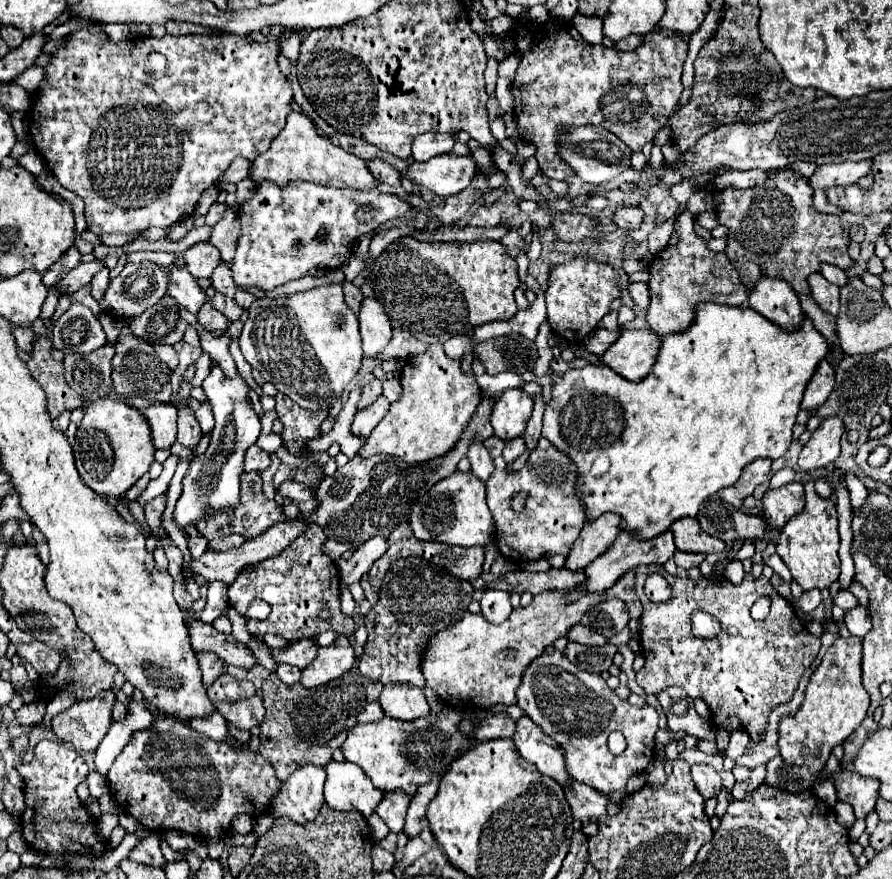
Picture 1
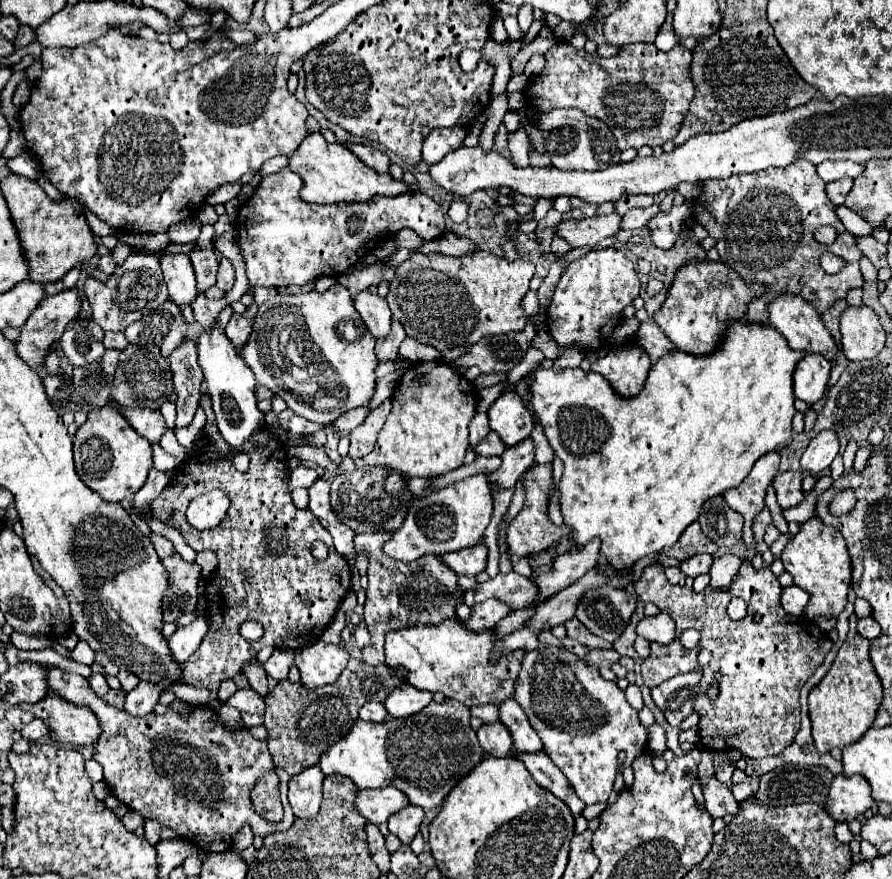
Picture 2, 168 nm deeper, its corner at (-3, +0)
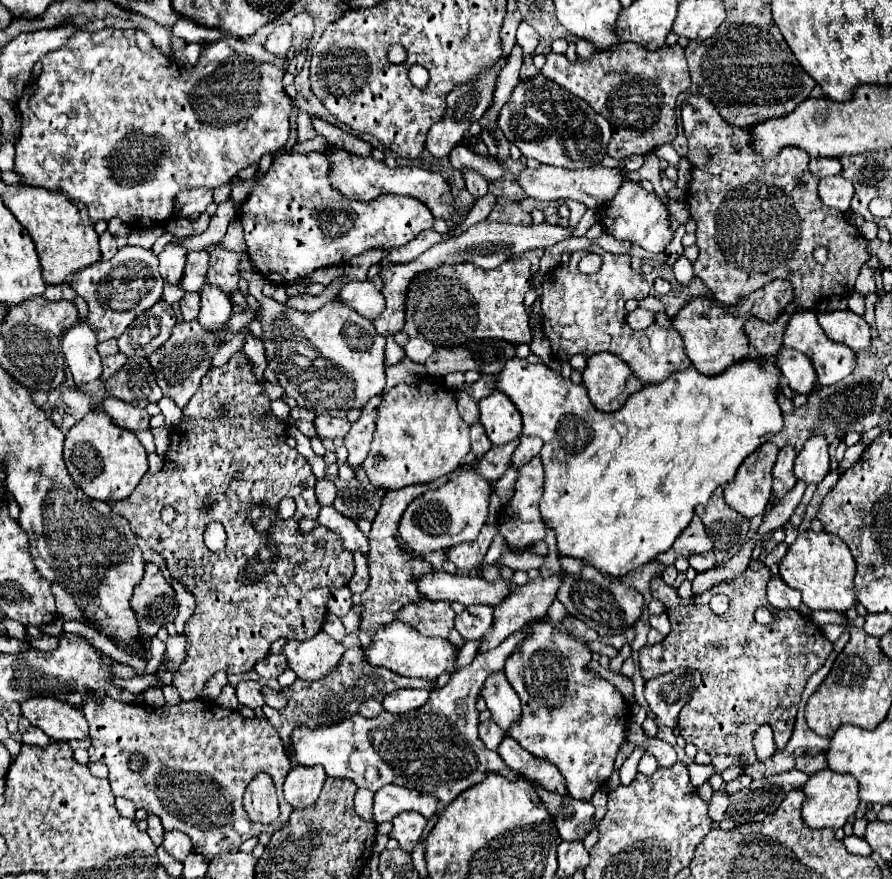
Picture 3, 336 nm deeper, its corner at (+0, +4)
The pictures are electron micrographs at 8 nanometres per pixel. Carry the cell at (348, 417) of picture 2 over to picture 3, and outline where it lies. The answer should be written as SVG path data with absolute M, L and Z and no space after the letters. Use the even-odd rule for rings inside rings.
M318 416L314 420L318 436L320 438L344 438L348 434L348 428L352 426L346 416L342 418L332 418L332 416Z

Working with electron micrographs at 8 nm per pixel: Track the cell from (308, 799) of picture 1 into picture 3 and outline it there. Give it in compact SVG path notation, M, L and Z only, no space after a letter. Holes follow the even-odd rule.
M294 766L284 782L284 798L294 808L308 808L312 806L322 790L326 780L324 768L320 766Z

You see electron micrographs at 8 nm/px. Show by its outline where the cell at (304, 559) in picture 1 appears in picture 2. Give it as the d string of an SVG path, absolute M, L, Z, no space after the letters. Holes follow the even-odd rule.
M259 428L255 432L255 436L251 436L251 440L247 440L247 444L243 448L231 448L233 452L243 452L249 454L251 458L251 468L247 474L241 474L235 470L233 462L219 454L219 450L213 446L213 440L209 436L201 438L201 448L193 450L175 470L173 470L173 478L169 480L169 484L163 488L163 492L151 500L149 504L149 512L145 510L137 510L133 508L133 512L145 520L145 514L161 520L167 526L173 526L179 530L179 534L185 538L185 542L195 550L195 552L203 552L203 550L213 550L217 554L217 570L209 576L207 582L207 622L209 622L209 630L201 642L201 646L197 648L197 652L189 658L187 666L183 668L183 676L179 678L181 684L189 684L189 686L199 686L199 688L207 688L217 692L219 684L227 678L235 678L237 674L243 672L243 668L251 662L257 662L257 652L263 646L275 646L275 648L289 648L289 650L299 650L307 644L315 644L315 640L321 638L323 630L329 626L329 622L333 620L343 596L351 590L351 564L347 560L343 560L343 556L339 556L333 548L333 540L331 534L319 524L319 520L315 520L315 514L311 510L299 510L295 508L295 504L291 502L291 492L289 492L289 470L287 470L287 452L283 442L267 428ZM207 490L225 490L231 498L231 506L227 510L227 516L223 518L223 522L211 530L197 530L193 528L187 518L185 518L185 510L189 506L189 502L207 492ZM313 540L323 540L329 548L329 558L325 562L317 562L309 548L313 544ZM247 620L257 620L263 624L265 634L261 640L257 642L247 642L241 634L239 628L243 622Z

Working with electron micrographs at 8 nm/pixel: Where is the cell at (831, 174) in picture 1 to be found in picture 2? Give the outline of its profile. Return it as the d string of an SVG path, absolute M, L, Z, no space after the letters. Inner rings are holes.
M841 178L841 180L829 182L829 184L827 184L827 196L829 196L829 200L831 200L835 206L843 206L845 196L847 196L847 192L851 190L851 186L853 186L853 180L851 180L851 178Z

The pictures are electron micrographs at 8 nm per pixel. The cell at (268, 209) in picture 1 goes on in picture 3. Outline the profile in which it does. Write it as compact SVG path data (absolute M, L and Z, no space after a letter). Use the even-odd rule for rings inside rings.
M284 152L274 158L266 176L258 182L258 186L252 190L248 200L242 204L240 222L244 228L244 240L248 246L248 254L254 262L256 270L268 282L288 284L288 282L310 276L318 268L344 264L350 258L366 252L370 248L390 250L390 248L402 246L402 244L414 240L420 232L434 226L434 216L432 216L430 208L426 208L424 202L420 202L412 196L384 194L372 202L344 200L344 196L340 192L334 192L330 188L330 180L326 176L328 168L330 168L330 164L326 162L326 156L322 156L318 152L308 152L308 154Z

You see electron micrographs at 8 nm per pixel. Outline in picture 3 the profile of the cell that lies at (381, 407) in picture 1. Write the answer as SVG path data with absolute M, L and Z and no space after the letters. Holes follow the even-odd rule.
M384 394L374 396L368 402L368 406L362 408L362 416L352 424L350 432L344 436L344 446L348 448L350 466L360 466L370 452L370 442L372 442L374 428L376 428L378 406L382 404L382 398L384 398Z

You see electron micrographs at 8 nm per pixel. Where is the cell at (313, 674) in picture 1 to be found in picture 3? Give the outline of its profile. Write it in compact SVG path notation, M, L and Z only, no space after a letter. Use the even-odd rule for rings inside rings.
M318 632L314 638L298 642L290 640L284 650L290 668L300 680L320 680L330 674L340 662L346 648L332 640L326 632Z

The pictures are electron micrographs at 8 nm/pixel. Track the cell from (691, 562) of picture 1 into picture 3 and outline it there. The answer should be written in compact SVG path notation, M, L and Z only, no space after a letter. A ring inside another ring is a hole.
M713 551L703 554L693 555L688 558L689 565L698 573L709 570L715 565L715 555Z

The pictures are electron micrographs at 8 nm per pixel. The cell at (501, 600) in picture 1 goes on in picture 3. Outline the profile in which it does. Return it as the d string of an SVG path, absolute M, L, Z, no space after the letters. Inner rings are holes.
M476 604L476 606L466 606L464 612L456 616L454 626L462 634L462 638L468 642L468 640L482 638L486 630L492 626L492 620L494 620L494 608Z

